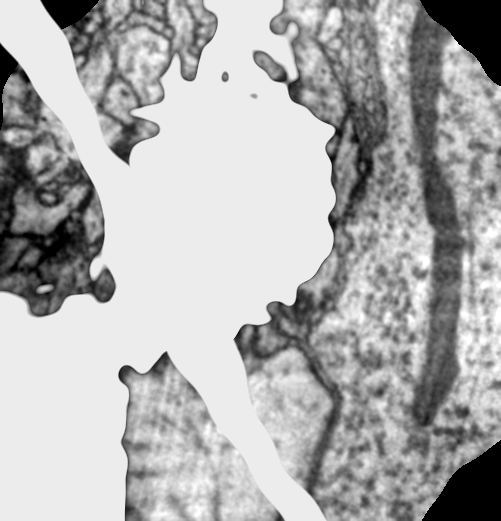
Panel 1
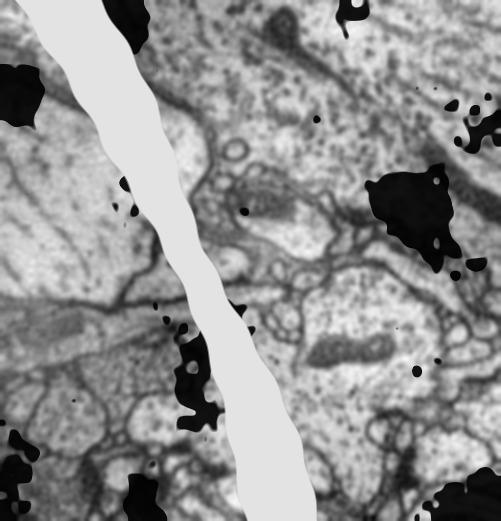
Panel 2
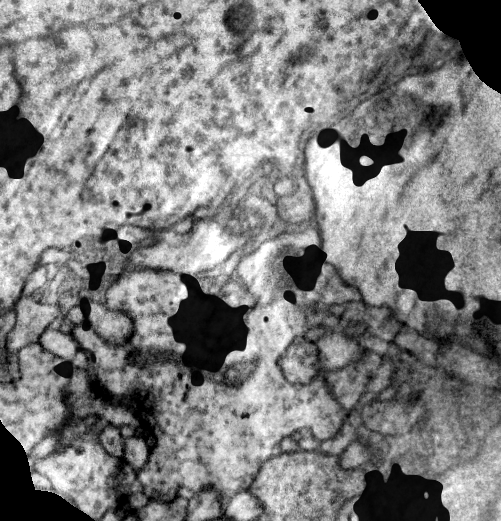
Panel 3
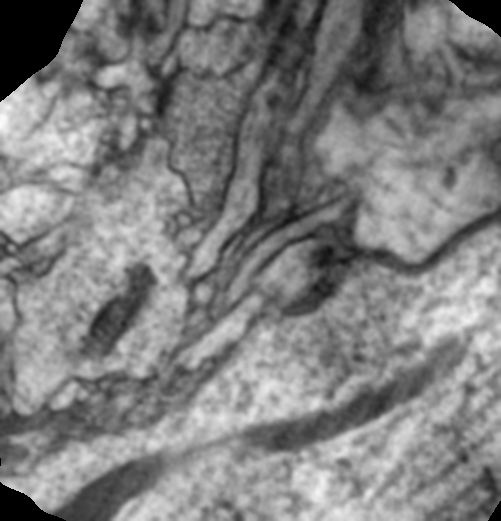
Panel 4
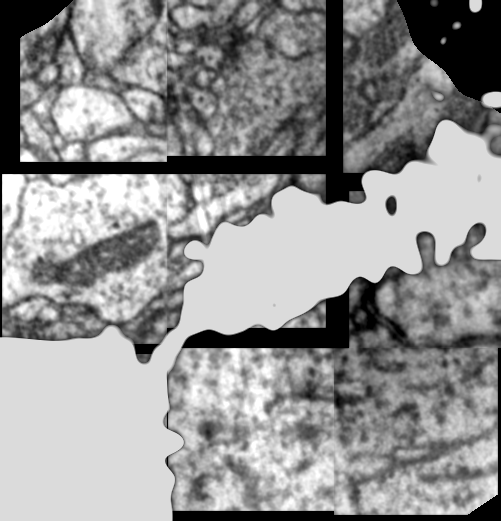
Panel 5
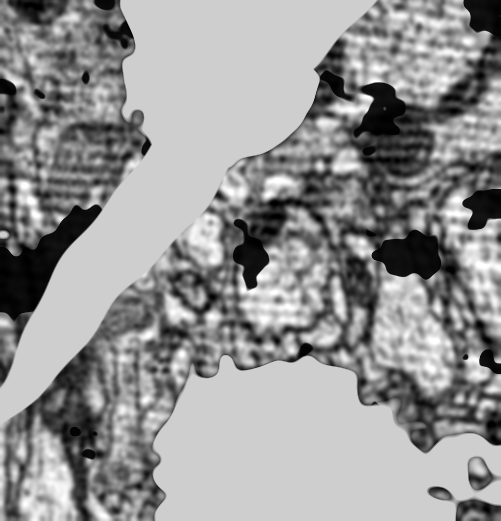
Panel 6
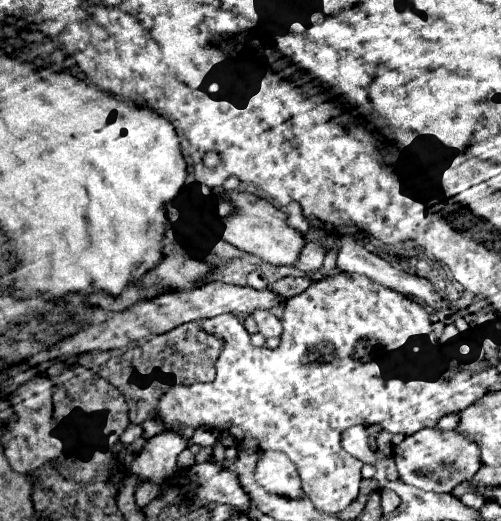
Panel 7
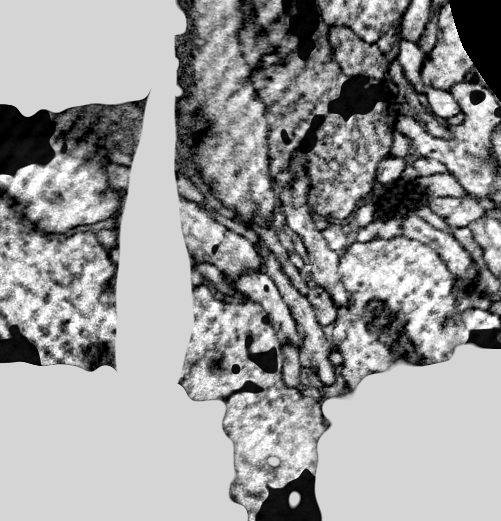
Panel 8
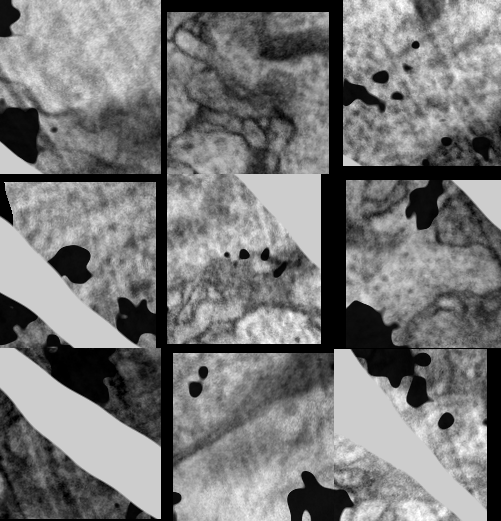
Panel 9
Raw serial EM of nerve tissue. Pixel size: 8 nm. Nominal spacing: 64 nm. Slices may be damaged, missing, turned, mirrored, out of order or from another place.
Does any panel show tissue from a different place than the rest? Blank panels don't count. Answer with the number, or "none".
6

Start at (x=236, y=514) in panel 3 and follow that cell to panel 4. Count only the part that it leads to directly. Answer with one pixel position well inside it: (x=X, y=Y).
(x=84, y=103)

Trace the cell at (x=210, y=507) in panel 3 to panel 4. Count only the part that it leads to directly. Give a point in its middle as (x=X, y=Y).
(x=69, y=177)

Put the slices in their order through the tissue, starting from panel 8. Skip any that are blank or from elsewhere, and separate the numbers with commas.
8, 5, 4, 1, 7, 2, 9, 3

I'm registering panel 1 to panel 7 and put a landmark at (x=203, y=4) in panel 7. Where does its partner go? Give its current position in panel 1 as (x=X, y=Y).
(x=442, y=443)

